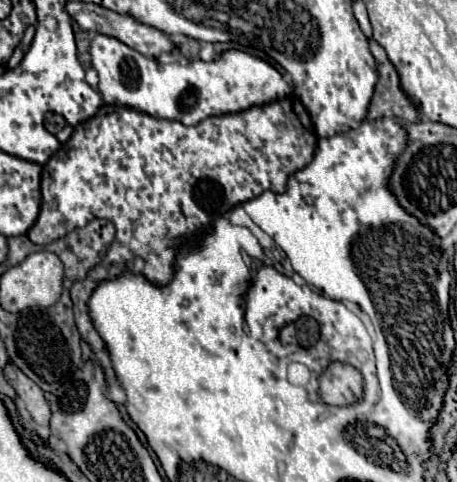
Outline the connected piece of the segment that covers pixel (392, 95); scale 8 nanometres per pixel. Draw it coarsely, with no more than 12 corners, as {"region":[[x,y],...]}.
{"region":[[371,38],[379,82],[367,120],[419,122],[385,50]]}

